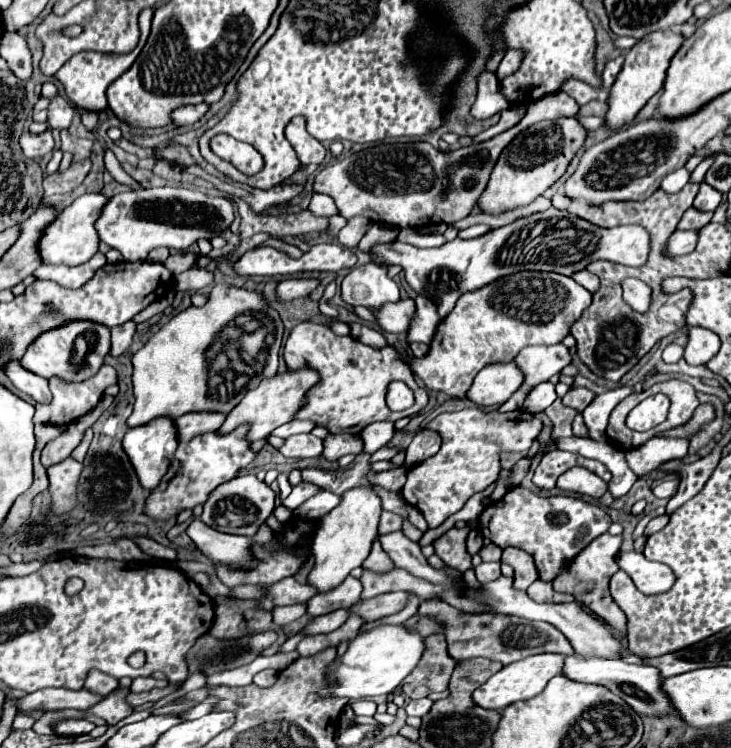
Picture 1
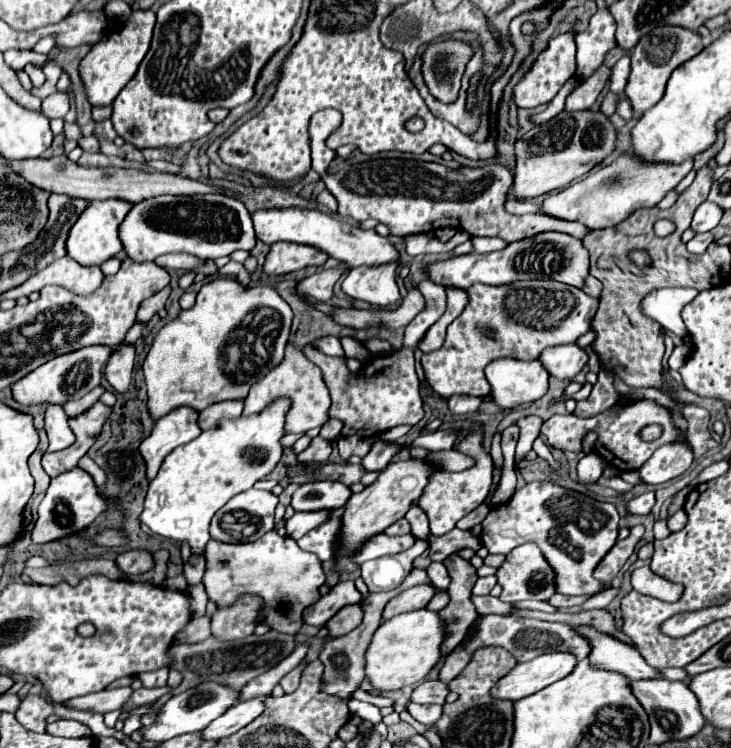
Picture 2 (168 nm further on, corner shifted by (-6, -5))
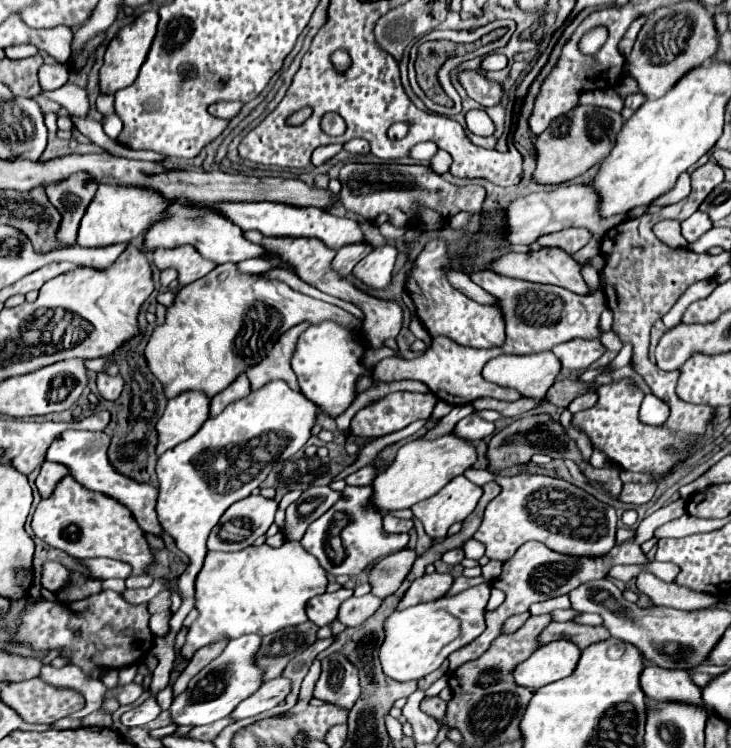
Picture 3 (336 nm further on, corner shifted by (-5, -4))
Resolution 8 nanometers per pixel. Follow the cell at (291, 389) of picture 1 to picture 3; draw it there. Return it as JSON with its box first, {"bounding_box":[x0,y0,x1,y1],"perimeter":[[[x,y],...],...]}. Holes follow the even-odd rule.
{"bounding_box":[247,324,309,390],"perimeter":[[[299,324],[295,328],[289,328],[283,336],[279,336],[279,340],[275,342],[275,346],[271,348],[271,352],[253,368],[247,370],[247,376],[251,380],[251,390],[259,390],[263,388],[267,382],[271,380],[285,380],[293,390],[299,390],[297,386],[297,376],[291,370],[291,352],[295,350],[295,342],[299,338],[299,334],[307,328],[309,324]]]}

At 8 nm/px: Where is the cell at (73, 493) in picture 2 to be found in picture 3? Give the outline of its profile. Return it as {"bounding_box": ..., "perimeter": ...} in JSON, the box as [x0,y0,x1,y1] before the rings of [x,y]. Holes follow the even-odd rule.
{"bounding_box":[33,476,153,576],"perimeter":[[[71,476],[55,488],[53,496],[41,500],[33,514],[33,532],[53,548],[59,548],[75,558],[115,558],[131,566],[131,576],[141,576],[153,564],[153,550],[131,512],[109,496],[85,490]]]}

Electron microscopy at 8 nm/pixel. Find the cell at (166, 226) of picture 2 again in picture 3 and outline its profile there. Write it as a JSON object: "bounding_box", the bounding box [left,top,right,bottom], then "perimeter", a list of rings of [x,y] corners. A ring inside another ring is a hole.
{"bounding_box":[145,204,277,264],"perimeter":[[[175,204],[169,210],[169,216],[155,226],[149,228],[145,246],[155,250],[159,246],[171,248],[171,246],[181,246],[181,244],[191,244],[199,250],[199,254],[215,264],[225,264],[225,262],[243,262],[249,258],[277,258],[273,252],[265,252],[263,246],[253,244],[243,238],[243,230],[239,230],[235,224],[231,224],[227,218],[223,218],[217,212],[211,212],[209,208],[195,208],[195,206],[181,206]]]}

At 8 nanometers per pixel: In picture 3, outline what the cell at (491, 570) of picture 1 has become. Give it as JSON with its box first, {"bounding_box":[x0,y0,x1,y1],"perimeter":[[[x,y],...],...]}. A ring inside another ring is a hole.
{"bounding_box":[379,584,489,680],"perimeter":[[[479,584],[455,596],[443,596],[435,602],[423,602],[405,610],[395,610],[387,622],[387,638],[379,648],[383,672],[397,680],[419,680],[437,670],[451,652],[471,644],[485,630],[485,606],[489,600],[489,584]]]}

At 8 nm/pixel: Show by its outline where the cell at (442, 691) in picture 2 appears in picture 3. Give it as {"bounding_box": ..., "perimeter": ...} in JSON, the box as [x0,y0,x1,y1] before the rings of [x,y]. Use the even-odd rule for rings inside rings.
{"bounding_box":[421,696,447,724],"perimeter":[[[437,696],[437,698],[427,698],[427,700],[421,702],[421,708],[423,708],[423,712],[427,712],[429,716],[433,716],[433,718],[441,724],[441,720],[443,720],[443,716],[445,716],[447,702],[439,700],[439,696]]]}

